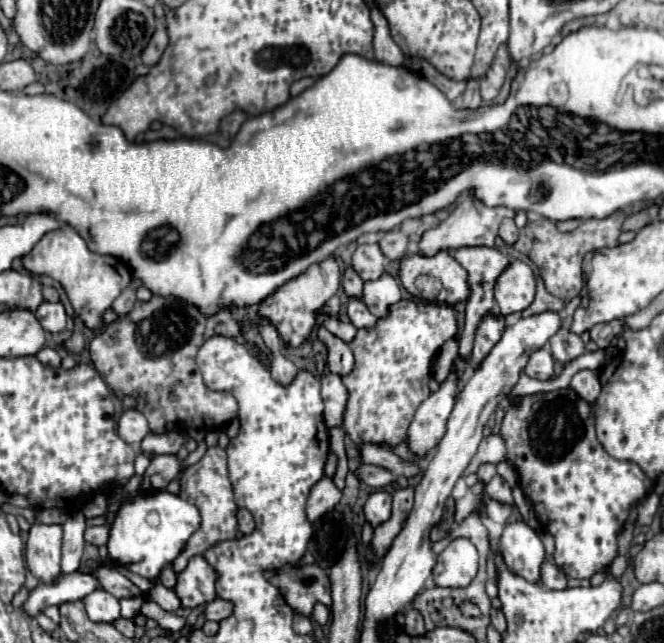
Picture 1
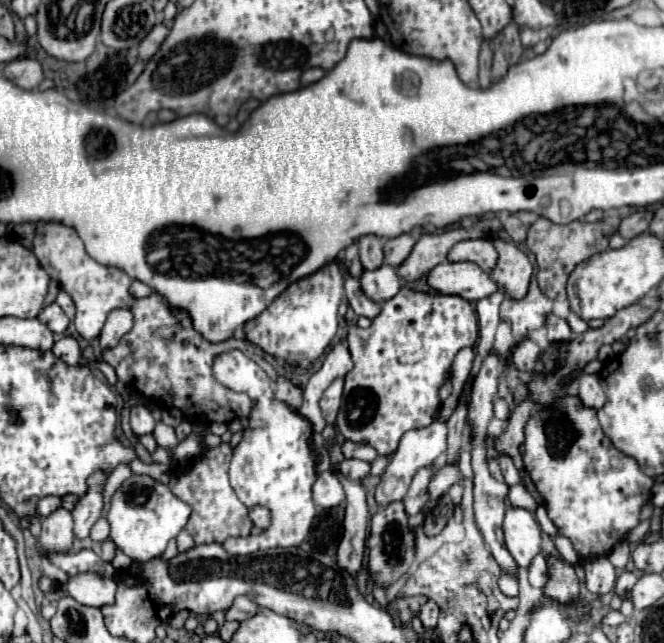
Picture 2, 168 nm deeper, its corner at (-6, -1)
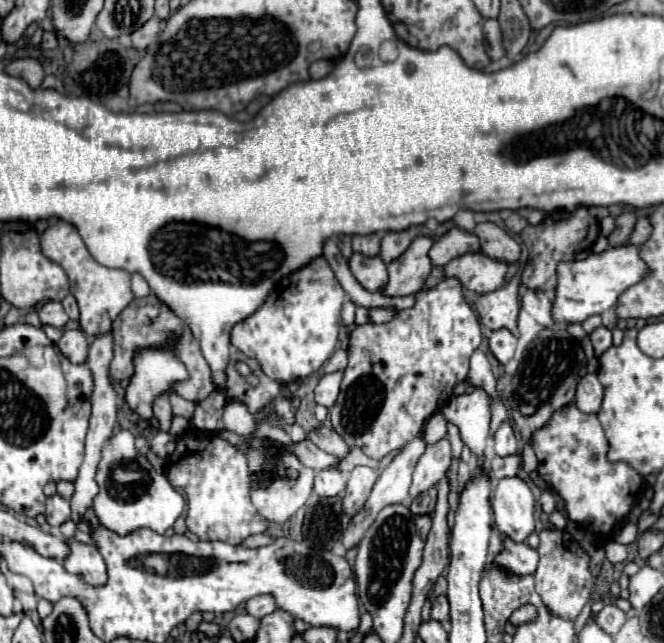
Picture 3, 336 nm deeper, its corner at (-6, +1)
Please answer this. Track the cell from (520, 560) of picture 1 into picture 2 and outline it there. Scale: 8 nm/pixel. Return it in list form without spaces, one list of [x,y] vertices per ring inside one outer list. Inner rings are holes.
[[[506,508],[504,518],[506,548],[520,568],[528,568],[536,554],[542,552],[542,530],[534,520],[534,514],[522,508]]]

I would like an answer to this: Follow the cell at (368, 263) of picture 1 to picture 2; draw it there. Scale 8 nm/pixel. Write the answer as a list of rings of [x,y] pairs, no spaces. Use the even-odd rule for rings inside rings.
[[[362,236],[358,240],[358,248],[360,248],[360,260],[364,270],[376,270],[384,264],[382,240],[378,236]]]

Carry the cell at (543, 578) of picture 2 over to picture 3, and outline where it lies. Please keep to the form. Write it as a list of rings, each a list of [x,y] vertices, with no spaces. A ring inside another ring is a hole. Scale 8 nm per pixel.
[[[504,538],[504,548],[494,556],[494,564],[514,576],[528,576],[536,572],[538,566],[538,552],[528,546],[528,542],[512,542],[510,538]]]

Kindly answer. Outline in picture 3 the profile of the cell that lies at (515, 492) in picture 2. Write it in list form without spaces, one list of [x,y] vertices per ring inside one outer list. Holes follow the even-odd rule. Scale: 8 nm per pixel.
[[[544,490],[538,502],[540,502],[540,508],[542,508],[542,512],[546,512],[546,514],[552,514],[552,512],[556,512],[556,496],[554,496],[550,490]]]

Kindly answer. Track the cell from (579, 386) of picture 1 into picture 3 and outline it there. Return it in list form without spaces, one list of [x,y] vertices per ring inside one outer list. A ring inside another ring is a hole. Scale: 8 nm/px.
[[[586,374],[584,378],[580,378],[576,388],[576,406],[586,414],[596,414],[602,406],[602,394],[604,388],[598,382],[596,374]]]

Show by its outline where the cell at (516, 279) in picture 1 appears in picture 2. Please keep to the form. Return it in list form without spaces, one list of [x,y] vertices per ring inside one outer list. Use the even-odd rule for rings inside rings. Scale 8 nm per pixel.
[[[494,238],[492,242],[500,254],[498,264],[492,272],[492,280],[512,300],[522,300],[528,294],[528,286],[534,272],[528,256],[522,250],[518,250],[514,244],[504,242],[500,238]]]

